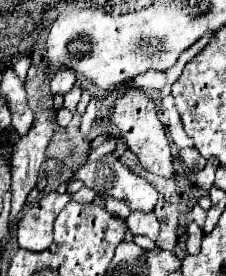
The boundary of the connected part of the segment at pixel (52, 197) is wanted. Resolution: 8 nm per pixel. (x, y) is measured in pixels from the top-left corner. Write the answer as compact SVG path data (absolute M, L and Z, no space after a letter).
M48 192L38 204L34 204L18 224L16 238L20 248L42 252L52 244L52 226L60 210L72 200L70 194Z

